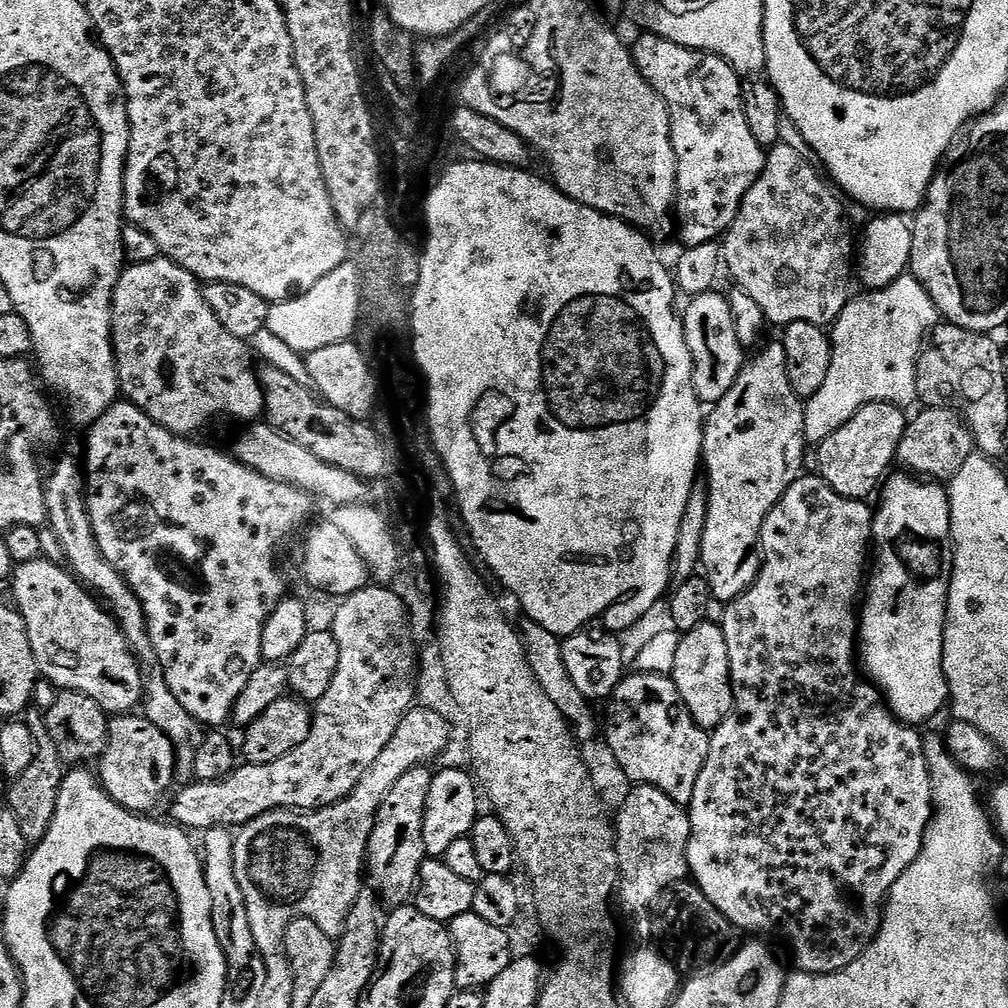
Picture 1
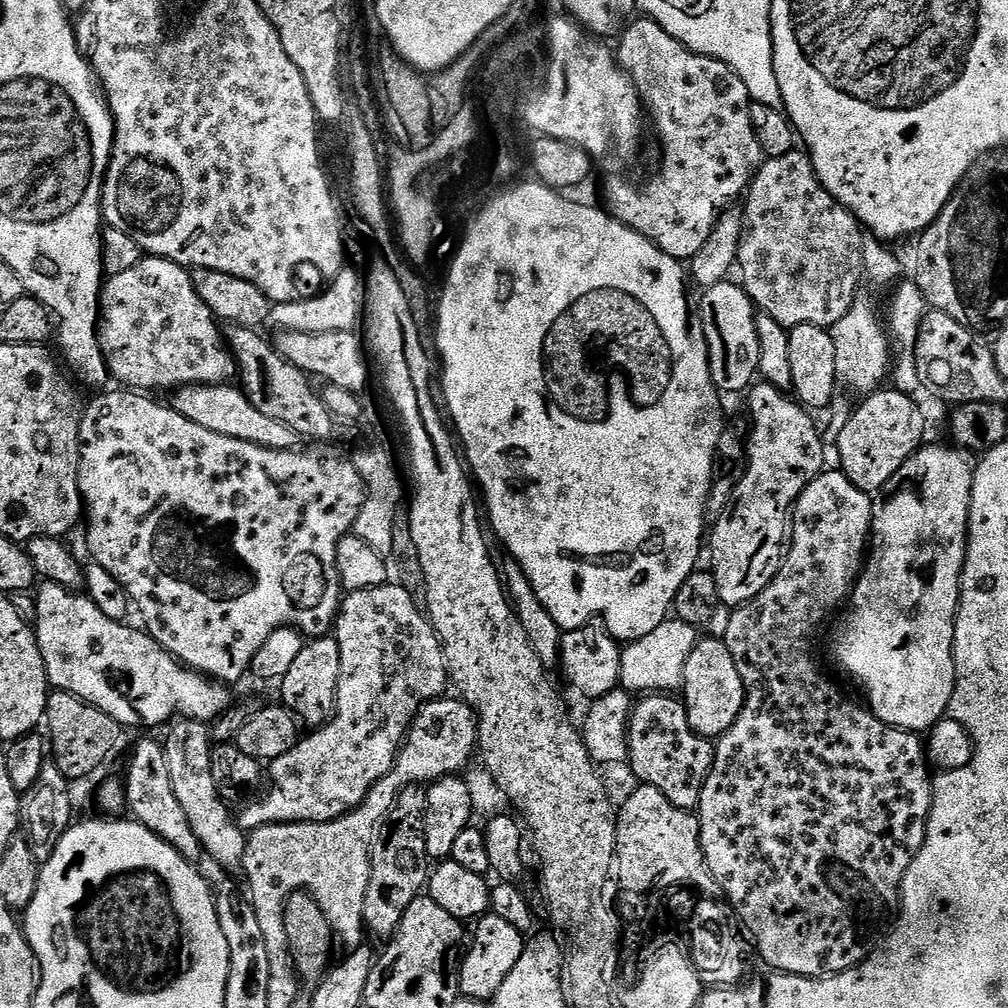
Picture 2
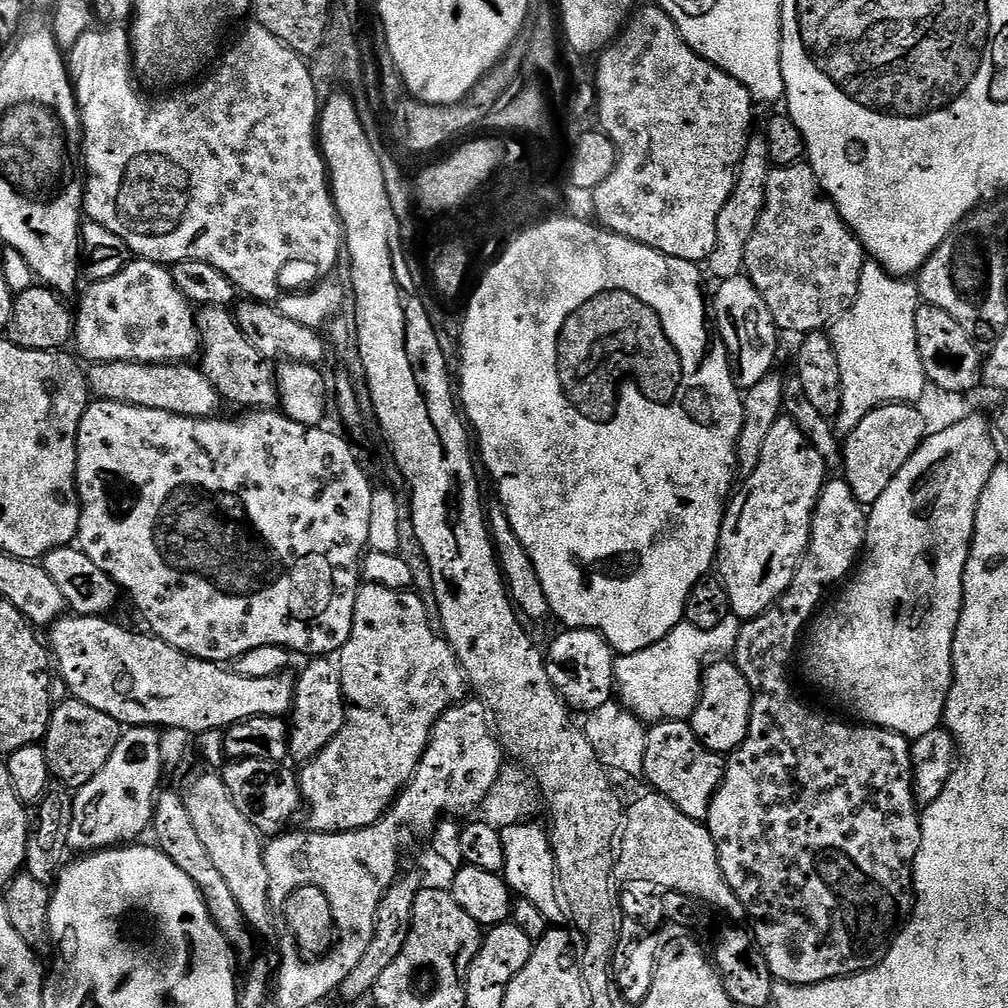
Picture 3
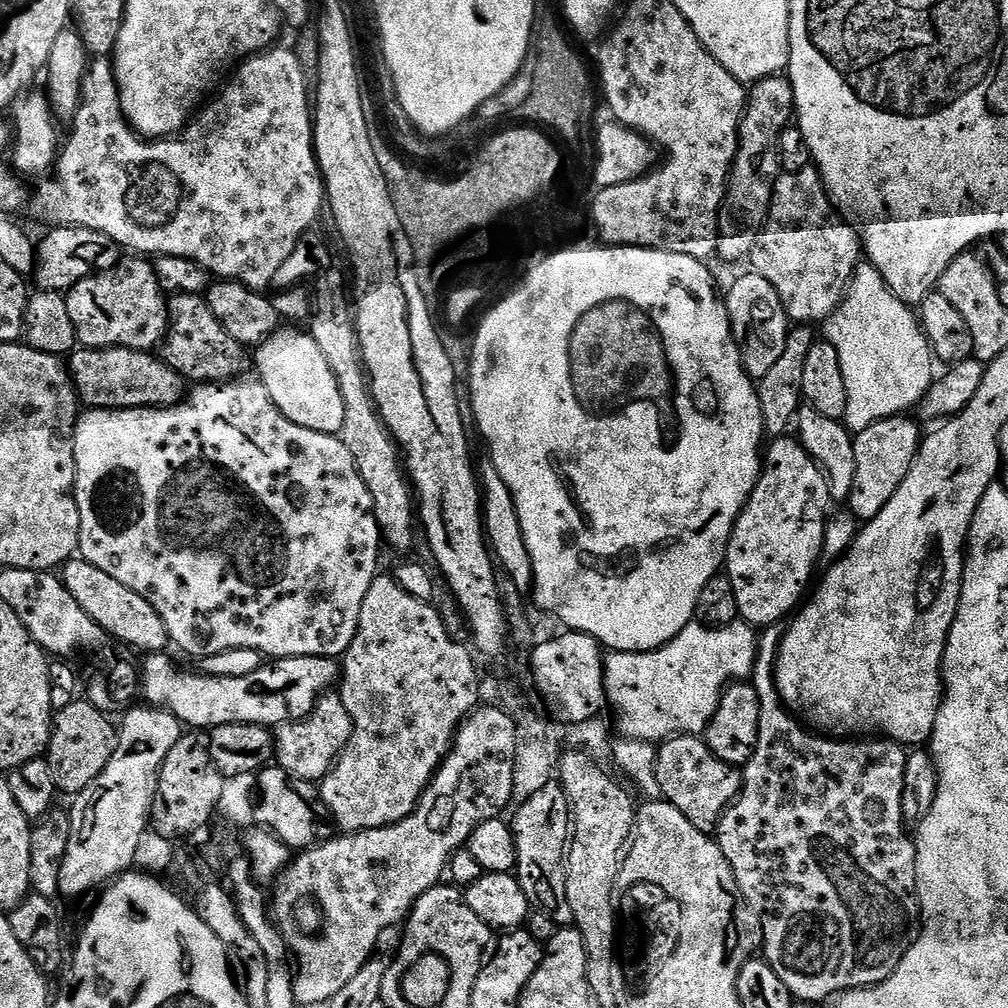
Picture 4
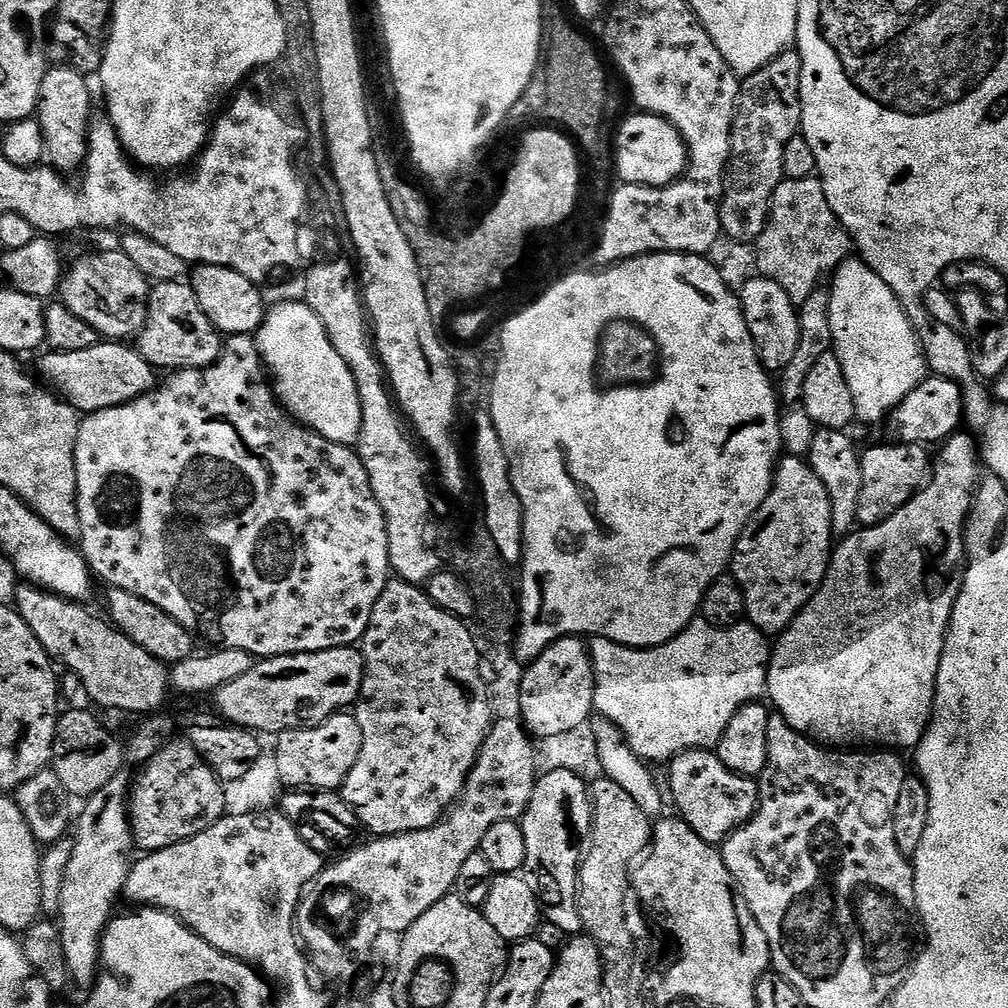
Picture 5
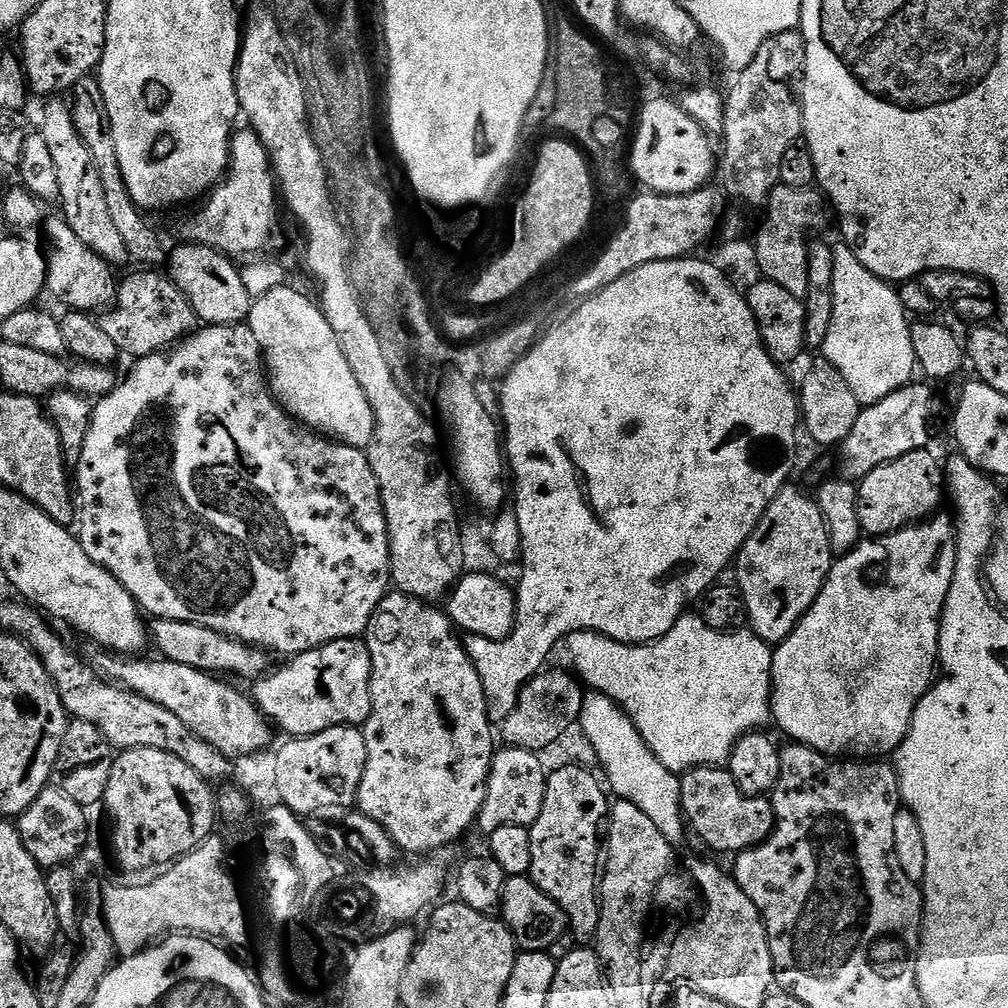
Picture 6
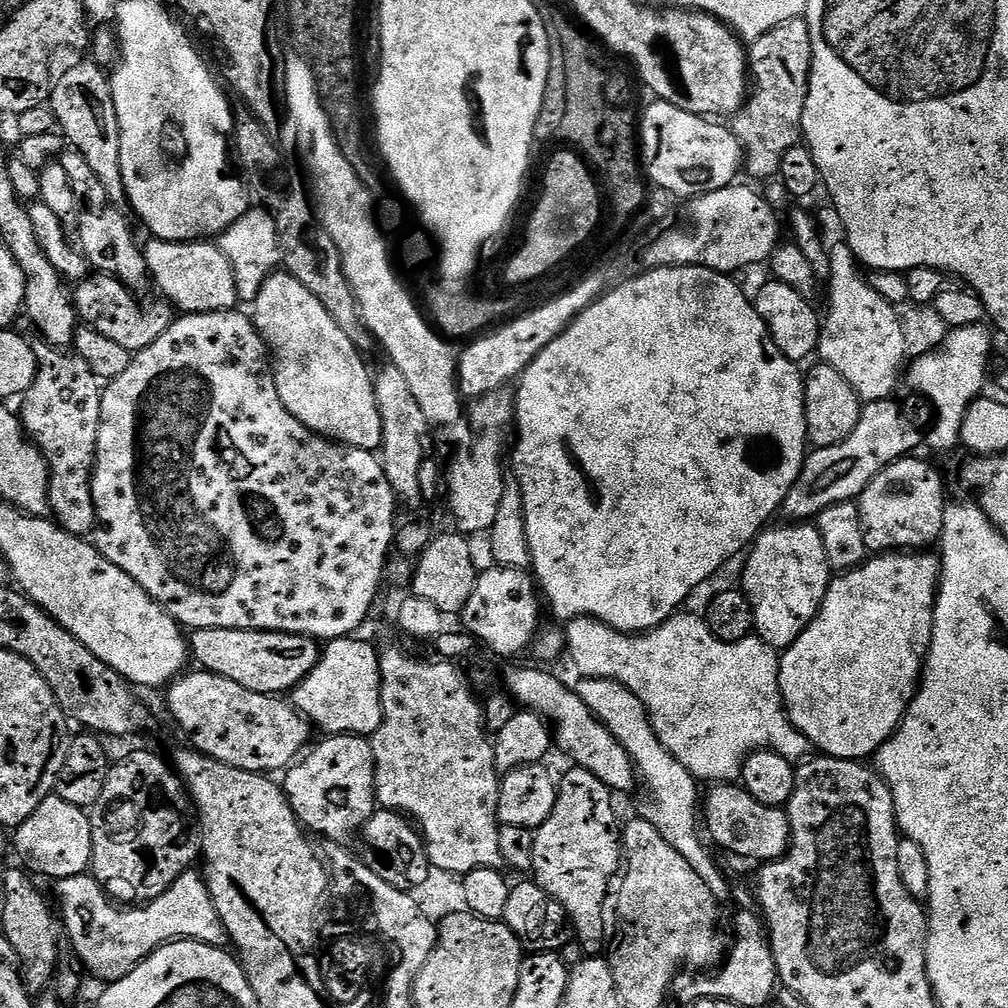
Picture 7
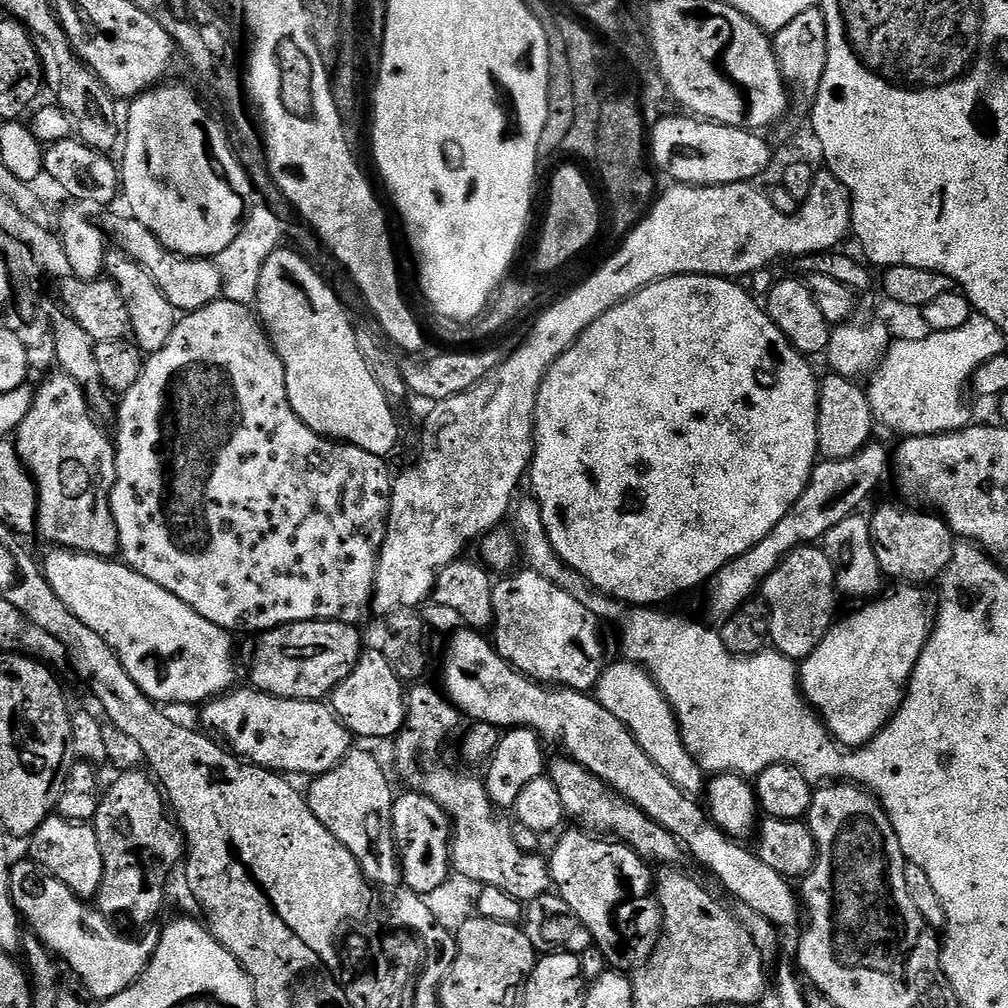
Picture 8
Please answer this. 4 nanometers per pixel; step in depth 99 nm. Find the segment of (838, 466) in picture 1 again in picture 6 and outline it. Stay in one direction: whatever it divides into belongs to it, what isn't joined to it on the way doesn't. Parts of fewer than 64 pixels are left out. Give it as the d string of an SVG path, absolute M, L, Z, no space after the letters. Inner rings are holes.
M921 450L902 454L902 458L894 458L894 462L886 462L870 470L870 474L859 481L856 489L858 522L865 537L888 536L931 517L939 509L936 507L940 499L946 496L946 472L941 461L939 464L930 453Z

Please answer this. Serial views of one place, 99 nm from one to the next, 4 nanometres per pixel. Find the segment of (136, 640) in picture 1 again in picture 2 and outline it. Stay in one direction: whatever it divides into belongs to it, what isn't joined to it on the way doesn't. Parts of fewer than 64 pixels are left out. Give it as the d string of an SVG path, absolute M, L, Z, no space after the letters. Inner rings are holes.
M180 718L167 732L168 741L163 741L162 747L166 754L166 766L170 768L171 786L194 829L194 834L198 835L201 849L222 867L237 871L243 865L247 835L237 824L233 813L231 816L222 793L214 783L214 741L209 725L198 720Z

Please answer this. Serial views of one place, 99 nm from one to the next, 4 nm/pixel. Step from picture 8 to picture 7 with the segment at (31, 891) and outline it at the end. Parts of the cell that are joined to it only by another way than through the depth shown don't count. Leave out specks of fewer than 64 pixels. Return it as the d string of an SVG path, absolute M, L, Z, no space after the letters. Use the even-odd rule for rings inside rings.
M189 870L169 886L169 889L161 896L146 904L146 906L117 906L112 897L104 889L104 886L95 879L92 874L66 878L55 881L56 896L60 899L58 912L62 917L62 928L73 942L83 967L92 971L103 982L111 982L126 978L141 964L151 952L163 944L170 944L173 940L200 940L204 944L224 946L229 943L228 932L224 929L222 918L214 906L214 902L208 893L208 885L204 883L201 873Z

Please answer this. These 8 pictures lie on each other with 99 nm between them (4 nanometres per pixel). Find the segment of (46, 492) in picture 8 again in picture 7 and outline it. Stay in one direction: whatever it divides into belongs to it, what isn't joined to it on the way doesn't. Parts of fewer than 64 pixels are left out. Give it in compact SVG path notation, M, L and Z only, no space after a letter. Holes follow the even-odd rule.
M47 342L37 343L35 350L38 367L34 382L22 397L22 419L27 431L50 461L51 507L54 509L55 523L70 534L88 538L98 528L96 502L92 497L92 476L100 442L104 388L100 377L94 374L94 370L90 370L90 366L86 366L84 359L76 355L75 351L57 350ZM64 384L68 384L72 391L69 396L64 396ZM76 392L85 392L89 400L83 400Z

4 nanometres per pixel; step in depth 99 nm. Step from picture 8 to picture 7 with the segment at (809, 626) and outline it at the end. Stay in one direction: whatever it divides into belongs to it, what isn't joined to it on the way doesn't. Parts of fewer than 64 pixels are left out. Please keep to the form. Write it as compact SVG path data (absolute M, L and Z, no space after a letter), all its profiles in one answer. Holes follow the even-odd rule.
M784 522L781 528L772 527L765 527L747 553L742 591L754 610L755 635L771 648L783 650L807 630L820 612L834 579L834 569L815 523Z

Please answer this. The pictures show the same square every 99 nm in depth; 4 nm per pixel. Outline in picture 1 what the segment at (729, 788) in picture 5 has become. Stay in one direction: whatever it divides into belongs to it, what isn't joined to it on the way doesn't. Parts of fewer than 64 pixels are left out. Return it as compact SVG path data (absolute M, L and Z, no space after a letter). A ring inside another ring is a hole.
M633 671L625 675L607 701L607 744L633 785L650 784L674 802L687 806L694 798L698 774L706 766L709 733L694 722L671 675Z

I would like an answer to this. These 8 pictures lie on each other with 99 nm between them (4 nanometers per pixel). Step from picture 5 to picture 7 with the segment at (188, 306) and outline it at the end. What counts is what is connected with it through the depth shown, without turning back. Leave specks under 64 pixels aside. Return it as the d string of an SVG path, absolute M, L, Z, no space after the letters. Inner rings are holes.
M103 274L85 276L75 285L74 299L77 313L87 327L110 338L110 342L118 342L118 346L126 346L126 350L133 354L146 350L146 346L158 342L158 338L166 334L174 319L172 304L162 302L162 304L148 304L143 308L136 301L139 300L137 293L115 276Z

